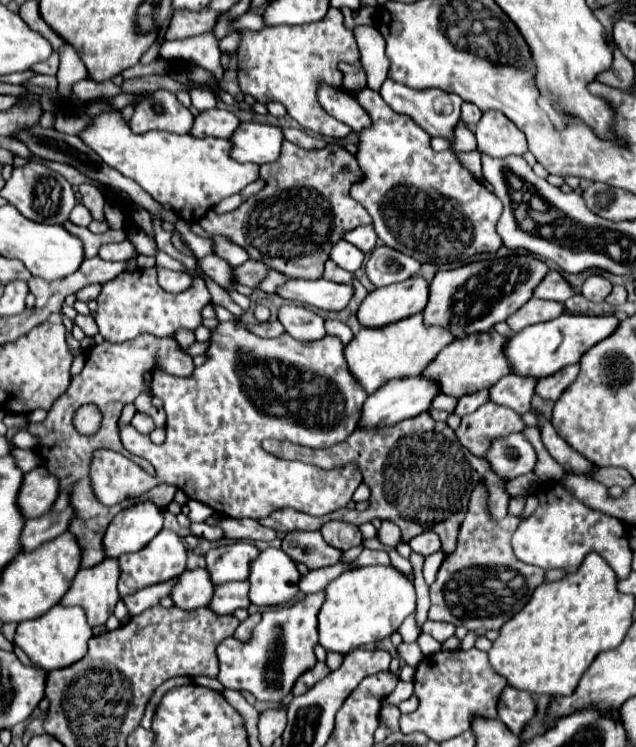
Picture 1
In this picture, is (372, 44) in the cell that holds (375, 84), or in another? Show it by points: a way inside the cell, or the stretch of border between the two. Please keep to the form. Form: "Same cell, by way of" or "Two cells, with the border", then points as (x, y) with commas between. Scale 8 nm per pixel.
Same cell, by way of (376, 64)

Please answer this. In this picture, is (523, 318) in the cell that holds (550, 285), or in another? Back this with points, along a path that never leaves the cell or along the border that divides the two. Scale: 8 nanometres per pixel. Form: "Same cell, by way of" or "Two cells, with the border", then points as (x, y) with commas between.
Two cells, with the border (533, 296), (539, 299), (546, 299), (564, 303)

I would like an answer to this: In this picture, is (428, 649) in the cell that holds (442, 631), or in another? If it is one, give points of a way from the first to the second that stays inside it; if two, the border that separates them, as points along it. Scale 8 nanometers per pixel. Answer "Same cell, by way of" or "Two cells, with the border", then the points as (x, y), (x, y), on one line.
Two cells, with the border (420, 632), (429, 634), (431, 635), (431, 637), (434, 637), (437, 641), (439, 641), (439, 643), (442, 643)

